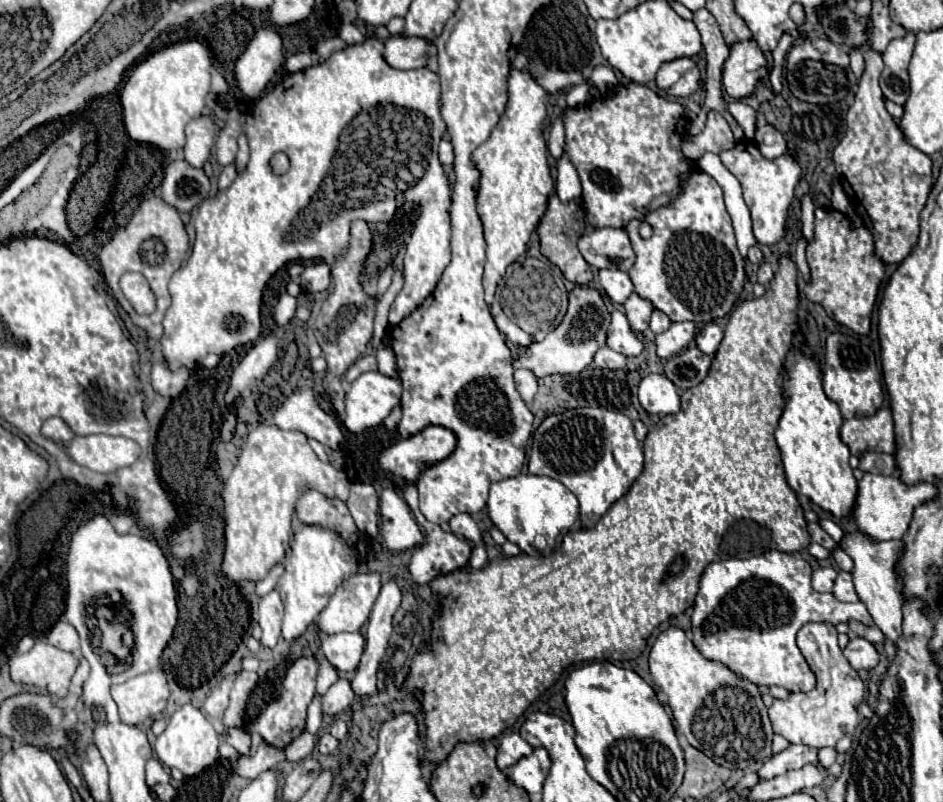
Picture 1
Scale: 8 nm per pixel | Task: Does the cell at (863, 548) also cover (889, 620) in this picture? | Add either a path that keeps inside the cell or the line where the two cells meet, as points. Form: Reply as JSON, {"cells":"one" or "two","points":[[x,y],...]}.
{"cells":"one","points":[[870,566],[891,602]]}

